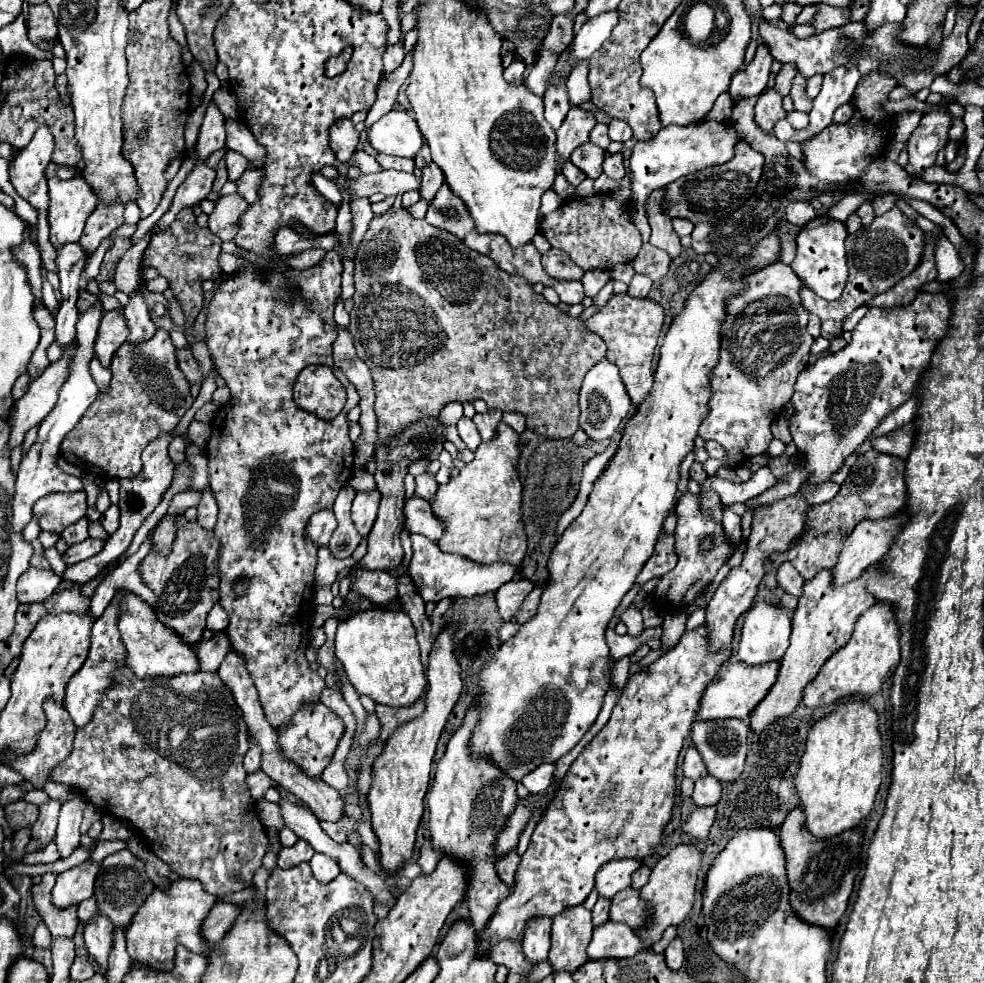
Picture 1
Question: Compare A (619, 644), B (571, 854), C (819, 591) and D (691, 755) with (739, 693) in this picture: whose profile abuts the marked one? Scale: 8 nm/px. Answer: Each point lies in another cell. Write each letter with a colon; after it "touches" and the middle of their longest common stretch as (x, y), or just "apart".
A: apart
B: touches (708, 683)
C: touches (767, 691)
D: apart

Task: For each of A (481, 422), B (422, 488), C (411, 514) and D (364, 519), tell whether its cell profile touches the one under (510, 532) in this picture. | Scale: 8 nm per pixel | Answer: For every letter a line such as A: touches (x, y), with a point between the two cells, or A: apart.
A: touches (494, 434)
B: touches (435, 493)
C: touches (437, 520)
D: apart

